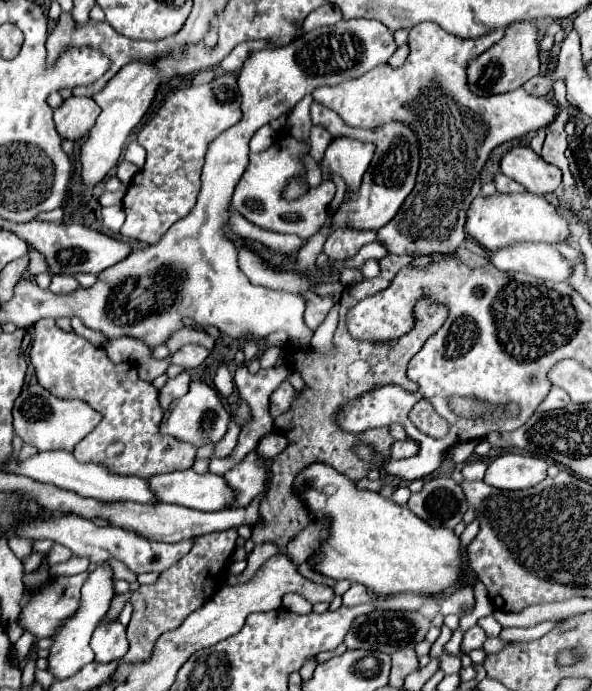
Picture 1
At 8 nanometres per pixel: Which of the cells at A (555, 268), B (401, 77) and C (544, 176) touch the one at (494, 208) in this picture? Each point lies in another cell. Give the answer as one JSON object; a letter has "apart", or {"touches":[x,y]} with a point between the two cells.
{"A":{"touches":[510,244]},"B":{"touches":[466,216]},"C":{"touches":[534,193]}}

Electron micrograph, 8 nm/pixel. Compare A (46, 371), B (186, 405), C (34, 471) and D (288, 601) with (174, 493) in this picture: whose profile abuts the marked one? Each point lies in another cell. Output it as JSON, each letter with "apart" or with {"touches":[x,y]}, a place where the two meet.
{"A":{"touches":[169,472]},"B":"apart","C":{"touches":[151,490]},"D":"apart"}

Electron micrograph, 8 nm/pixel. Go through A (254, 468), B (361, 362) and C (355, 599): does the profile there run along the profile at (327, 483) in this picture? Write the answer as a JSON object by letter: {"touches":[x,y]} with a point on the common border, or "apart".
{"A":"apart","B":{"touches":[306,466]},"C":{"touches":[365,586]}}

